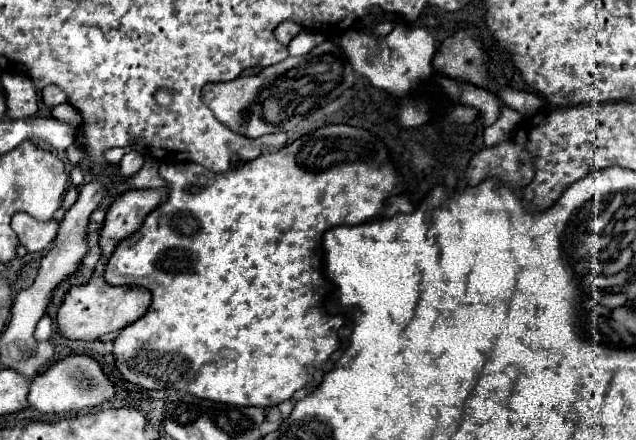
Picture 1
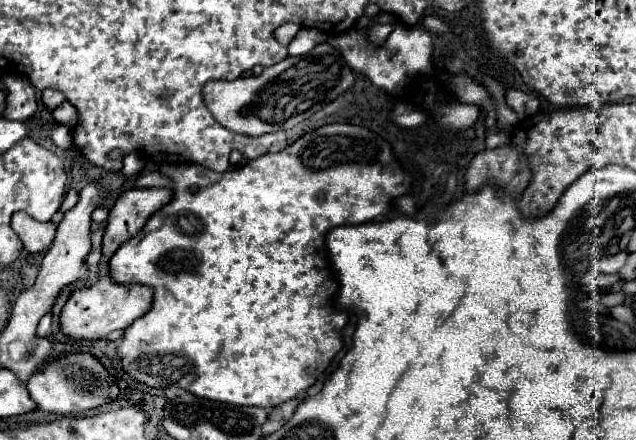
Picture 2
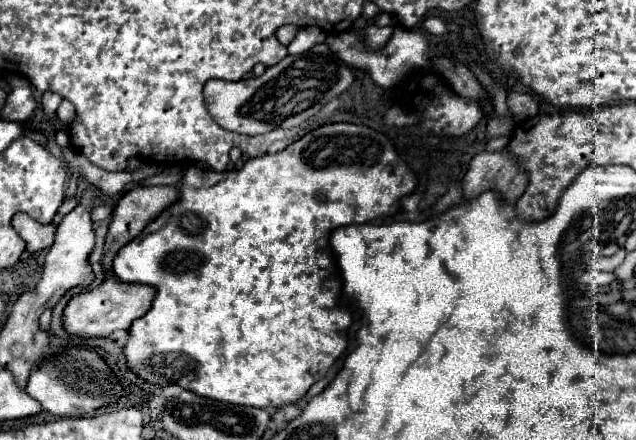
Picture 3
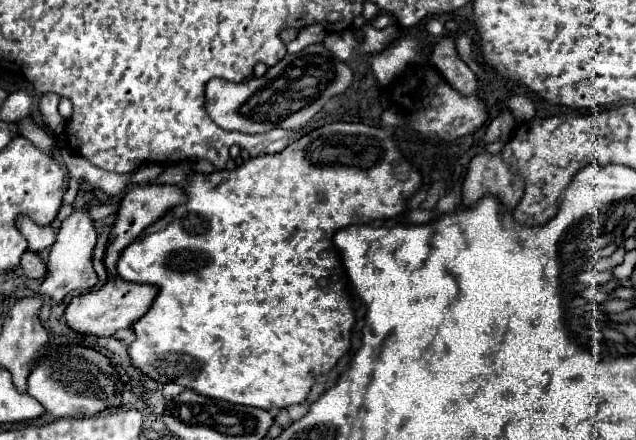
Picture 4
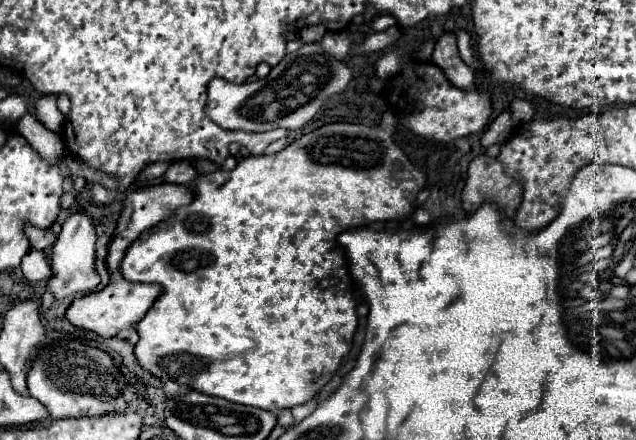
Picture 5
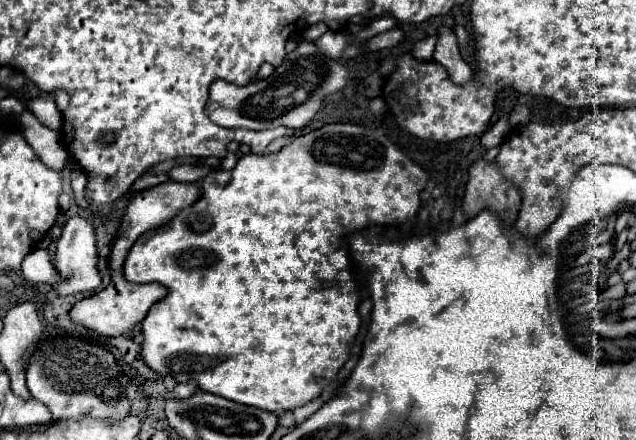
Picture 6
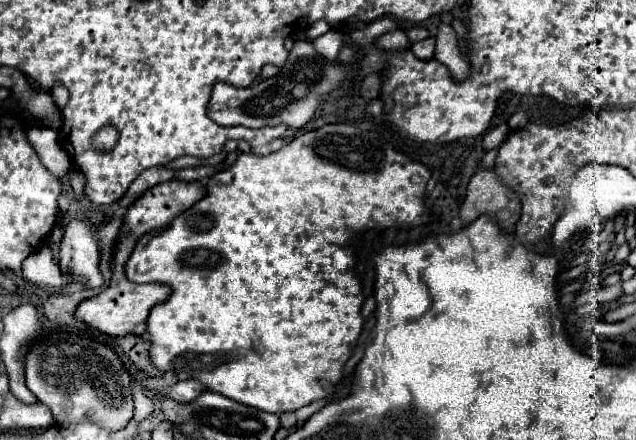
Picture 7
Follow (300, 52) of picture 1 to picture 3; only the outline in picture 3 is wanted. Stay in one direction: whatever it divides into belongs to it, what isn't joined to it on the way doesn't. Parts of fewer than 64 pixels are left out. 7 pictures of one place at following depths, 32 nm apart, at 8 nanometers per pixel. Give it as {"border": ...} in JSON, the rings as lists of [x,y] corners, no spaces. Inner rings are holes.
{"border":[[[308,26],[308,28],[300,28],[296,38],[290,42],[288,46],[288,54],[304,54],[308,52],[308,48],[320,44],[326,40],[326,34],[318,28],[318,26]]]}

